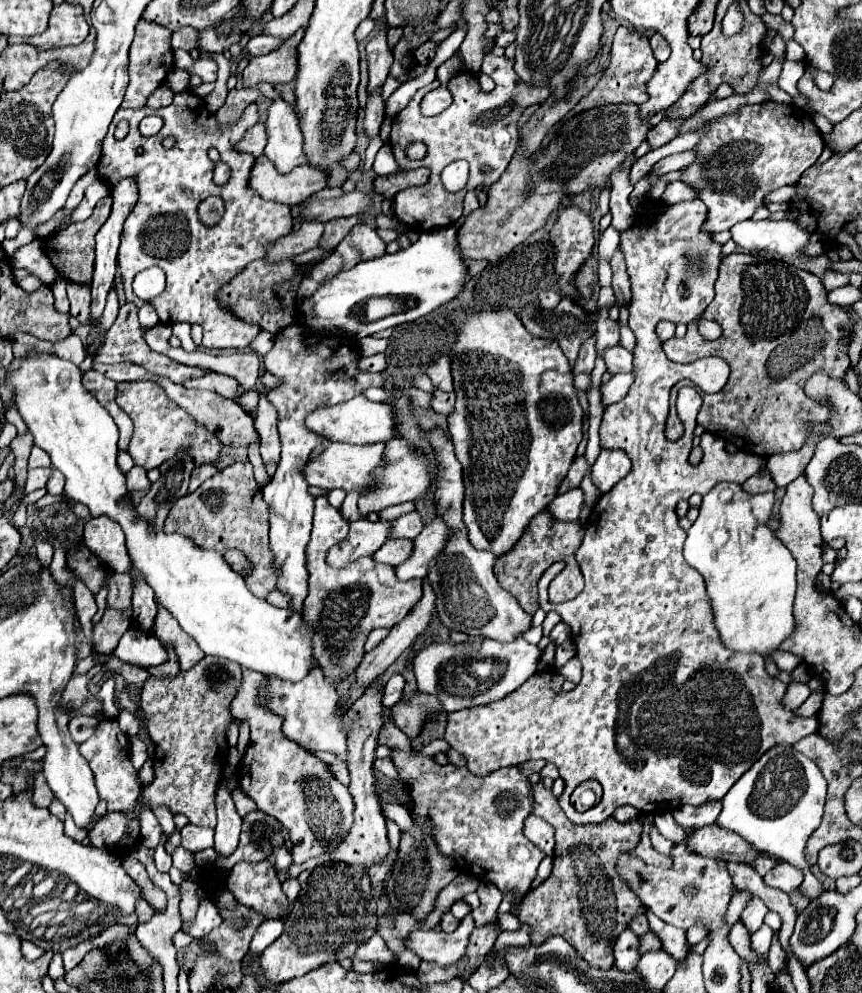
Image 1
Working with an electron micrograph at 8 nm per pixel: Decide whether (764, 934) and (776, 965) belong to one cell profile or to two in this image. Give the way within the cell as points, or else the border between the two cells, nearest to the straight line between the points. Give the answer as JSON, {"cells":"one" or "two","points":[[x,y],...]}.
{"cells":"two","points":[[767,962],[767,956],[775,932]]}

